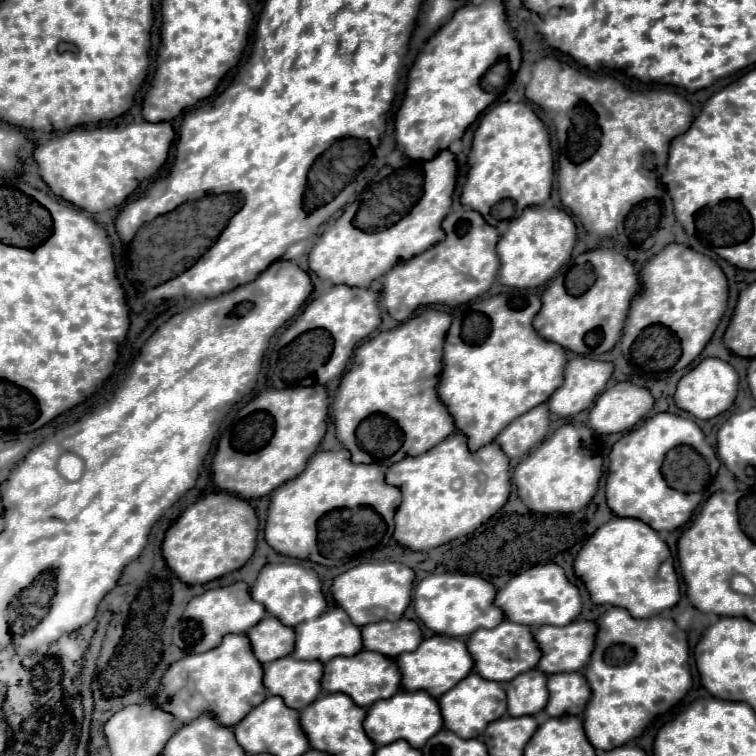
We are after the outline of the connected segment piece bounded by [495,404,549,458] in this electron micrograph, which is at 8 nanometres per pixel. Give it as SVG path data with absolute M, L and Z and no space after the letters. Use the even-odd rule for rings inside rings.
M545 404L535 406L527 414L513 420L497 438L495 444L509 456L519 458L525 456L531 448L535 448L547 434L549 428L549 410Z

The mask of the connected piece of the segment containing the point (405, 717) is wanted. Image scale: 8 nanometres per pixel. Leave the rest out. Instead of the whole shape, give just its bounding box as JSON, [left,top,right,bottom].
[363,692,443,748]

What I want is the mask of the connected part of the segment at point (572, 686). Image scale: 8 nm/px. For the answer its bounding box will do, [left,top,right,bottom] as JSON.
[545,672,591,718]

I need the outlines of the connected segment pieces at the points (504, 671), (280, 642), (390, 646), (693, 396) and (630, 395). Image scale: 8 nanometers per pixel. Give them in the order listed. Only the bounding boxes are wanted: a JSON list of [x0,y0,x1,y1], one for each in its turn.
[[467,620,539,682],[247,616,295,664],[361,618,421,658],[675,358,739,420],[587,382,653,434]]

